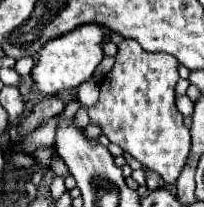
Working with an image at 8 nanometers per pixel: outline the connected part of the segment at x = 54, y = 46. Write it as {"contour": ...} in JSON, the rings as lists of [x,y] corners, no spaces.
{"contour":[[[84,24],[60,38],[46,42],[46,46],[40,50],[38,64],[30,72],[30,76],[34,80],[34,88],[38,92],[42,92],[44,96],[58,96],[64,90],[78,88],[82,82],[86,82],[92,76],[92,72],[104,58],[104,52],[102,52],[104,38],[106,38],[104,26]]]}

